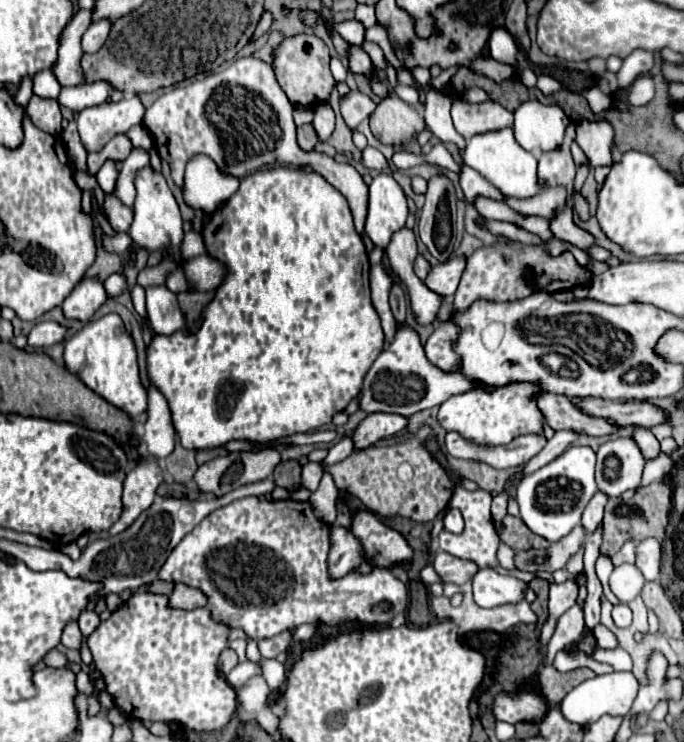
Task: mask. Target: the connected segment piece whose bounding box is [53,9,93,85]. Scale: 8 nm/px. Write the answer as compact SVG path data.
M79 9L71 23L65 27L61 35L61 45L59 45L59 61L53 69L57 81L61 85L81 85L85 83L83 79L83 69L81 69L81 35L87 31L91 25L91 11Z

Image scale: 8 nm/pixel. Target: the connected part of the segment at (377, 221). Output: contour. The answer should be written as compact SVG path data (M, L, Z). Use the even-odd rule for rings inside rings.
M379 173L369 185L369 207L365 235L381 249L389 245L389 237L405 227L409 207L405 193L389 173Z

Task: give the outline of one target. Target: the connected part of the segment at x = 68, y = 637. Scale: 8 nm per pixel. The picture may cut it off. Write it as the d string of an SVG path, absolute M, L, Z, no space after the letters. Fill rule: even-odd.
M71 621L65 625L63 629L63 637L61 637L61 643L69 649L79 649L79 643L81 643L81 631L77 627L77 621Z

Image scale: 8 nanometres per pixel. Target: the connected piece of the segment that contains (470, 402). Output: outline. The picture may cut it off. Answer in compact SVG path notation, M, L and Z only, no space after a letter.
M509 383L505 387L489 387L491 393L483 389L473 389L465 395L453 395L439 407L439 423L449 431L457 431L461 437L471 439L479 445L505 445L511 439L527 433L541 433L543 415L531 399L533 393L541 393L537 385L531 383Z

